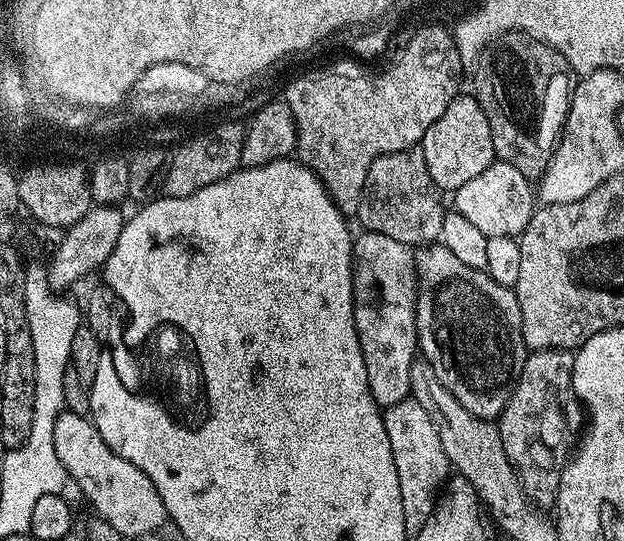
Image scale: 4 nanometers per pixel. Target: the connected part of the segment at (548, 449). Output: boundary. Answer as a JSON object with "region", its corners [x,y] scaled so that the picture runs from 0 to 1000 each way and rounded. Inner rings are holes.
{"region":[[[869,643],[848,649],[846,660],[840,664],[837,691],[827,701],[827,712],[811,743],[806,765],[798,771],[798,789],[804,824],[811,832],[811,847],[817,847],[843,921],[867,943],[889,941],[904,860],[913,848],[910,826],[917,821],[915,776],[923,754],[926,756],[923,725],[917,717],[917,686],[921,667],[921,656],[907,643]]]}

